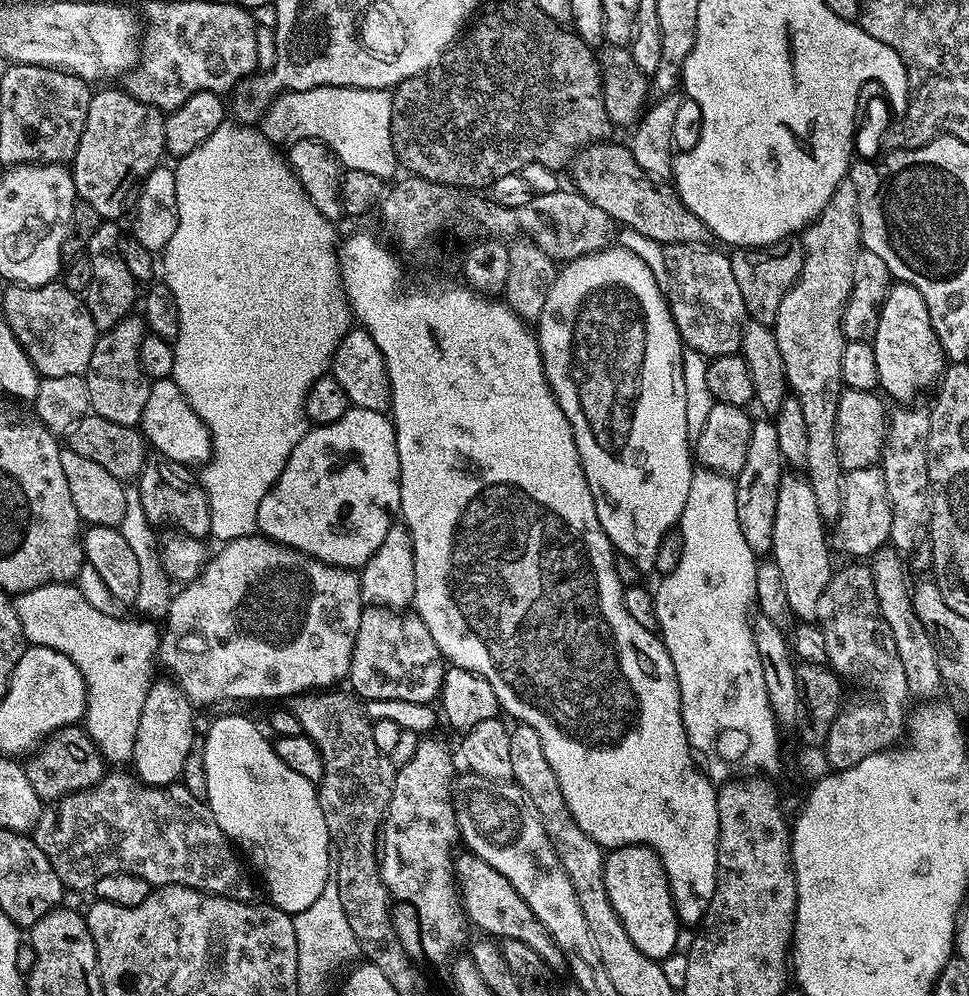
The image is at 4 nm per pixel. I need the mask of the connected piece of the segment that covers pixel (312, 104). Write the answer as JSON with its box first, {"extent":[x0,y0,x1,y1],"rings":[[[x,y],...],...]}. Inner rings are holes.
{"extent":[262,86,398,182],"rings":[[[322,86],[314,90],[282,92],[269,104],[268,113],[262,121],[262,131],[264,137],[277,146],[290,146],[299,140],[320,140],[339,157],[345,169],[363,170],[386,182],[391,181],[398,172],[392,145],[392,92],[387,88]]]}

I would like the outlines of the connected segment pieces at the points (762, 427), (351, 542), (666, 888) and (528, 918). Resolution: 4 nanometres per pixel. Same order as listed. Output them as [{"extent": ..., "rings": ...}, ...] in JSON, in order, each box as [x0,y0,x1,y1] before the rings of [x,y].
[{"extent":[736,418,784,558],"rings":[[[766,418],[757,419],[752,426],[750,443],[747,447],[746,461],[742,470],[736,474],[736,501],[738,502],[738,526],[742,526],[742,538],[746,538],[746,546],[757,558],[764,558],[772,551],[774,538],[774,514],[778,511],[778,490],[781,478],[784,475],[784,463],[780,446],[778,445],[778,432],[773,421]]]},{"extent":[258,407,400,569],"rings":[[[349,407],[338,422],[309,427],[308,433],[294,446],[282,474],[258,506],[259,535],[298,548],[327,564],[359,569],[382,546],[386,530],[400,511],[400,463],[396,430],[383,412]]]},{"extent":[604,844,682,962],"rings":[[[645,844],[613,847],[604,858],[604,877],[610,906],[614,906],[614,914],[630,934],[630,942],[651,960],[664,962],[680,940],[682,925],[676,917],[668,875],[656,851]]]},{"extent":[455,854,565,973],"rings":[[[471,854],[463,855],[459,855],[455,861],[455,875],[464,912],[468,915],[469,921],[475,927],[477,924],[484,931],[481,933],[487,934],[489,937],[526,942],[526,946],[530,946],[538,954],[538,958],[542,958],[542,962],[546,962],[546,966],[552,969],[553,973],[564,972],[565,956],[557,948],[555,940],[546,930],[546,926],[542,926],[542,922],[538,922],[538,918],[534,918],[534,910],[530,910],[530,906],[526,906],[526,902],[522,902],[522,894],[518,894],[518,890],[514,890],[514,886],[510,886],[510,882],[506,878],[502,878],[502,874],[498,874],[498,870],[494,870],[494,866],[482,862],[482,858]]]}]

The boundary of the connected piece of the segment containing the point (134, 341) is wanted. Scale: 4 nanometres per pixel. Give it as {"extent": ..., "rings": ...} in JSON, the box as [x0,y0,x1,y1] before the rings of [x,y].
{"extent":[83,314,150,428],"rings":[[[129,314],[122,322],[112,328],[101,331],[94,342],[94,354],[90,354],[90,366],[83,374],[88,391],[88,406],[93,413],[109,419],[121,426],[136,428],[142,418],[142,410],[146,410],[146,398],[150,398],[150,381],[142,370],[138,350],[142,338],[146,334],[143,315]]]}

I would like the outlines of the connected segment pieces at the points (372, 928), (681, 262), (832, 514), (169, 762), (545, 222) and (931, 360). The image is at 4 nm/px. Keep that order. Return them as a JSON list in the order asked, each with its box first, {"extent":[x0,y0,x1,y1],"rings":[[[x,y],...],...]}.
[{"extent":[286,690,398,940],"rings":[[[340,690],[297,693],[287,701],[286,708],[291,711],[298,722],[300,722],[303,735],[310,737],[314,742],[314,746],[318,746],[318,754],[322,758],[322,778],[318,785],[320,806],[322,808],[322,814],[325,815],[326,830],[331,840],[331,847],[334,849],[334,883],[338,886],[338,899],[342,902],[342,910],[346,910],[346,922],[350,922],[350,930],[354,930],[354,938],[356,940],[398,940],[398,936],[394,932],[394,926],[391,925],[391,918],[389,916],[390,893],[380,877],[380,862],[378,859],[378,837],[384,822],[384,811],[388,809],[388,803],[392,797],[392,787],[394,786],[397,765],[395,763],[392,764],[393,757],[391,755],[386,754],[382,750],[378,750],[377,744],[374,743],[372,721],[368,719],[365,705],[361,703],[351,691],[336,691]]]},{"extent":[663,244,746,358],"rings":[[[665,244],[663,247],[668,309],[672,311],[685,349],[709,358],[737,355],[746,313],[738,281],[734,278],[731,255],[703,244]]]},{"extent":[774,178,862,522],"rings":[[[845,178],[830,194],[830,202],[817,214],[815,220],[804,229],[804,265],[796,284],[782,298],[782,306],[778,306],[778,314],[774,331],[778,350],[782,354],[782,366],[786,366],[786,378],[791,395],[801,403],[807,431],[806,479],[814,490],[814,498],[818,498],[818,510],[826,522],[835,522],[840,518],[844,498],[844,477],[840,467],[838,450],[836,449],[836,419],[838,418],[838,402],[840,393],[844,391],[842,378],[842,352],[846,343],[842,328],[844,307],[850,298],[854,286],[854,266],[856,256],[862,250],[860,239],[860,219],[858,218],[858,190],[854,190],[854,182]]]},{"extent":[130,679,194,786],"rings":[[[153,679],[146,694],[146,702],[142,702],[142,718],[138,718],[138,734],[134,738],[134,750],[130,761],[135,775],[145,784],[167,786],[181,779],[194,739],[192,711],[192,701],[174,679]]]},{"extent":[518,188,618,262],"rings":[[[567,188],[552,191],[550,194],[533,195],[530,202],[520,206],[518,218],[530,230],[528,238],[547,257],[557,262],[575,260],[586,253],[598,252],[609,247],[618,226],[604,210],[598,209],[579,192]]]},{"extent":[870,283,944,402],"rings":[[[893,283],[880,311],[878,330],[870,343],[878,362],[878,378],[883,395],[900,400],[896,402],[915,401],[912,399],[922,395],[927,388],[935,389],[944,374],[944,351],[938,342],[938,334],[934,334],[930,310],[926,310],[926,302],[922,302],[922,294],[918,294],[914,286]]]}]

